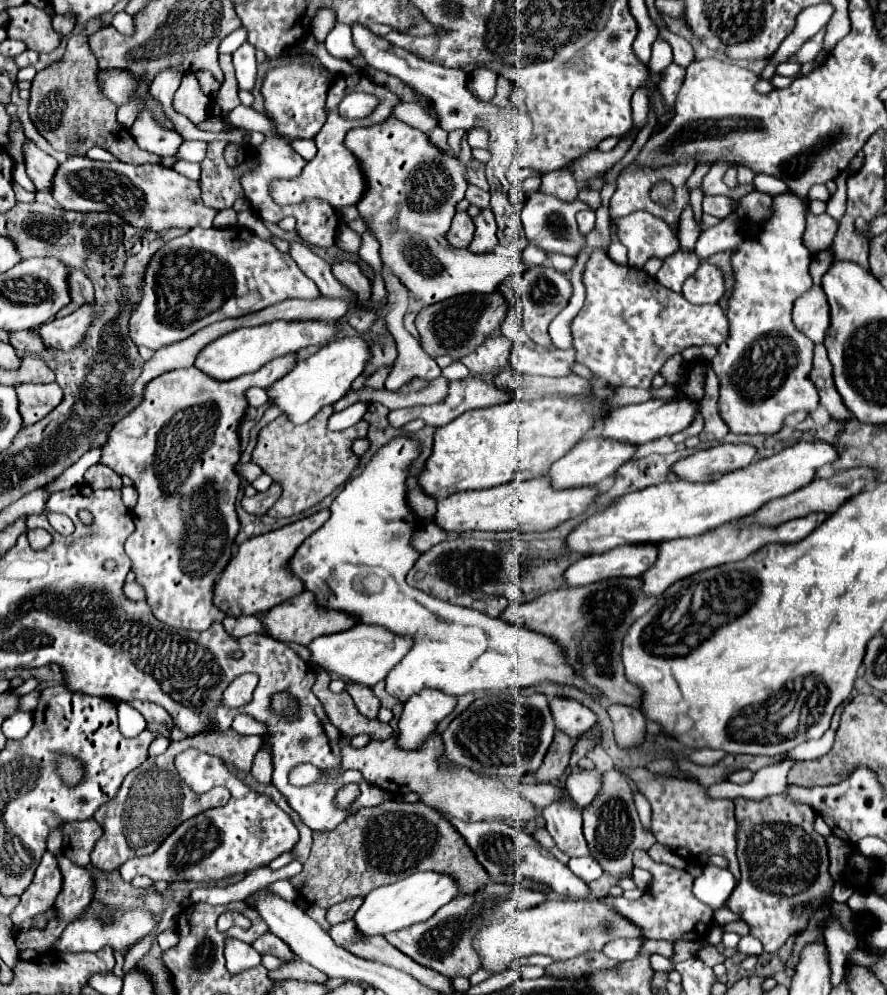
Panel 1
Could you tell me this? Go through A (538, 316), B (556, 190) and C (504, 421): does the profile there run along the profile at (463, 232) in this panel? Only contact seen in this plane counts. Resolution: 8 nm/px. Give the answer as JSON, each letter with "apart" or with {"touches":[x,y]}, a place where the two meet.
{"A":"apart","B":"apart","C":"apart"}

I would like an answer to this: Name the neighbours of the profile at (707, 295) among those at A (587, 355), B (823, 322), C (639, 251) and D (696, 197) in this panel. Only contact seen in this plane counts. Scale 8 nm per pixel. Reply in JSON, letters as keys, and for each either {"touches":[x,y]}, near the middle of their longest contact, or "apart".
{"A":{"touches":[696,303]},"B":"apart","C":"apart","D":"apart"}

